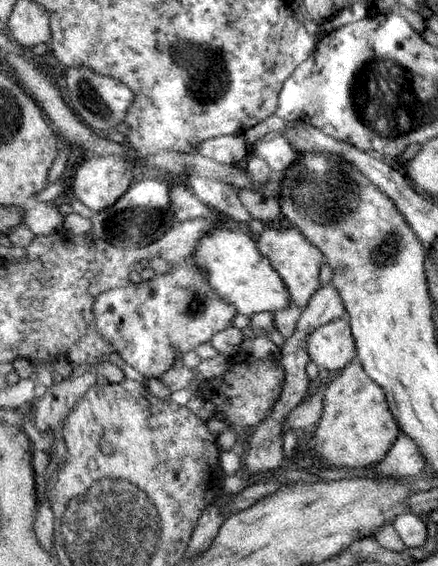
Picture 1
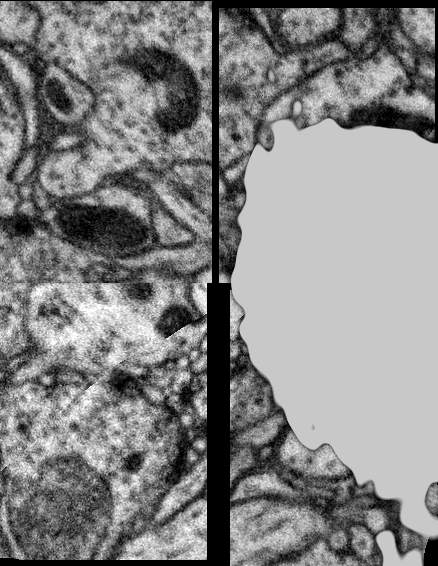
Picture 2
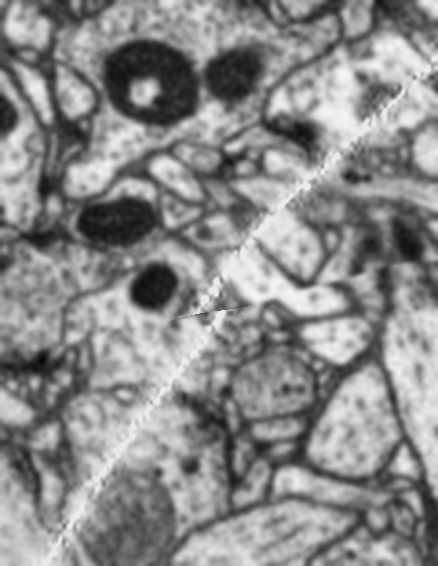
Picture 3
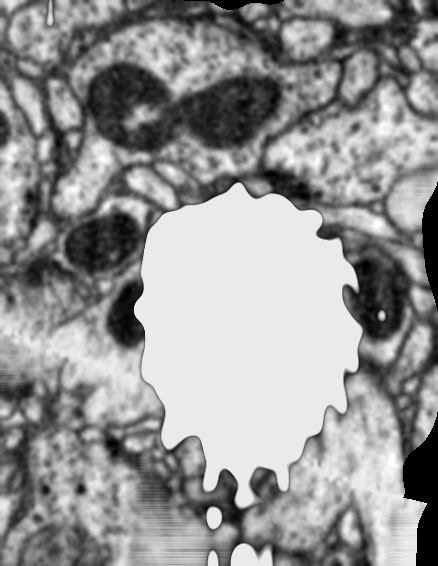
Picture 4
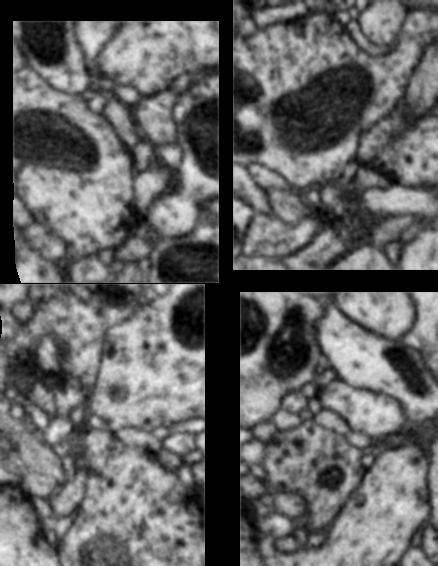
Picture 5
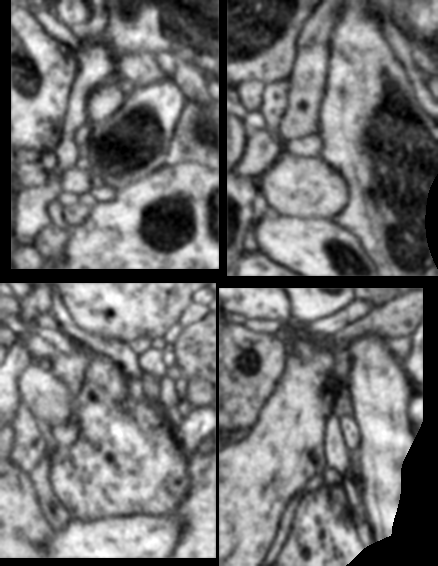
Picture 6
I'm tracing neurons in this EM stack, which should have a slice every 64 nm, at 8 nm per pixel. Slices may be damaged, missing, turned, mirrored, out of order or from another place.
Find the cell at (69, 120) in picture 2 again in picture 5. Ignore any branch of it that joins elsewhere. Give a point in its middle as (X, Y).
(156, 115)

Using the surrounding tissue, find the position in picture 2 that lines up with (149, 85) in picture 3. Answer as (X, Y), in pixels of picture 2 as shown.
(143, 89)

